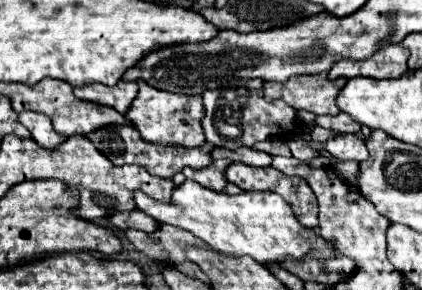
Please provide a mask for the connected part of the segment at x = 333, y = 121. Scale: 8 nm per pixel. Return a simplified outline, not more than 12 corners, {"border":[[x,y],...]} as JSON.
{"border":[[344,112],[318,116],[316,124],[336,132],[358,132],[362,128]]}

